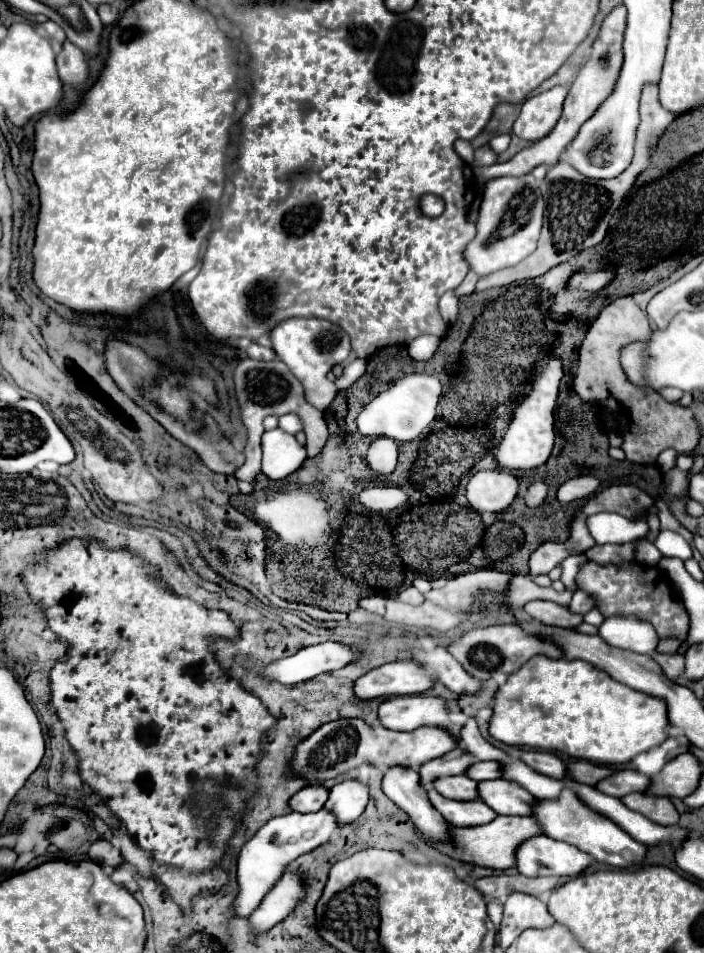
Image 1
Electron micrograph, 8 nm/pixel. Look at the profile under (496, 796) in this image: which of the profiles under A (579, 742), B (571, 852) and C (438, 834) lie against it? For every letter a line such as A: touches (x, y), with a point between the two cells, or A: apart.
A: apart
B: apart
C: apart

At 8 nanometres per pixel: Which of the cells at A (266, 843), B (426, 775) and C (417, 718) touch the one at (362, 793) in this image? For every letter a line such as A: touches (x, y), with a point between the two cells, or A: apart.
A: touches (333, 816)
B: apart
C: apart

